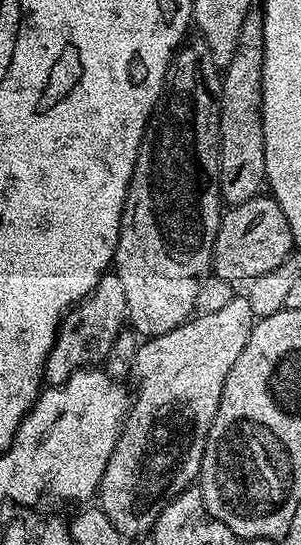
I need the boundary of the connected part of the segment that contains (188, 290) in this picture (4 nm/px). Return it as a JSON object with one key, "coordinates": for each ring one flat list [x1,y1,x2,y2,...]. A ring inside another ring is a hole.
{"coordinates":[[195,41,195,43,182,46,173,58,170,65,169,73,166,77,165,86,161,92,161,98,157,102,153,114,149,119,149,125,145,129,145,137,139,147,137,162,133,168,133,177,129,180,129,190,125,196,125,206,121,212,121,226,119,227,119,239,115,247,112,268,119,275,120,281,123,282,123,291,127,294,127,314,128,322,142,338,148,339,167,335,175,327,179,327,190,317,194,316,199,291,203,283,208,281,213,268,213,244,215,235,219,231,221,214,223,212,223,202,221,200,221,183,218,181,219,175,219,123,215,119,215,114,220,112,220,91,221,91,221,73,219,67,211,59,210,51,206,48,204,42]]}

